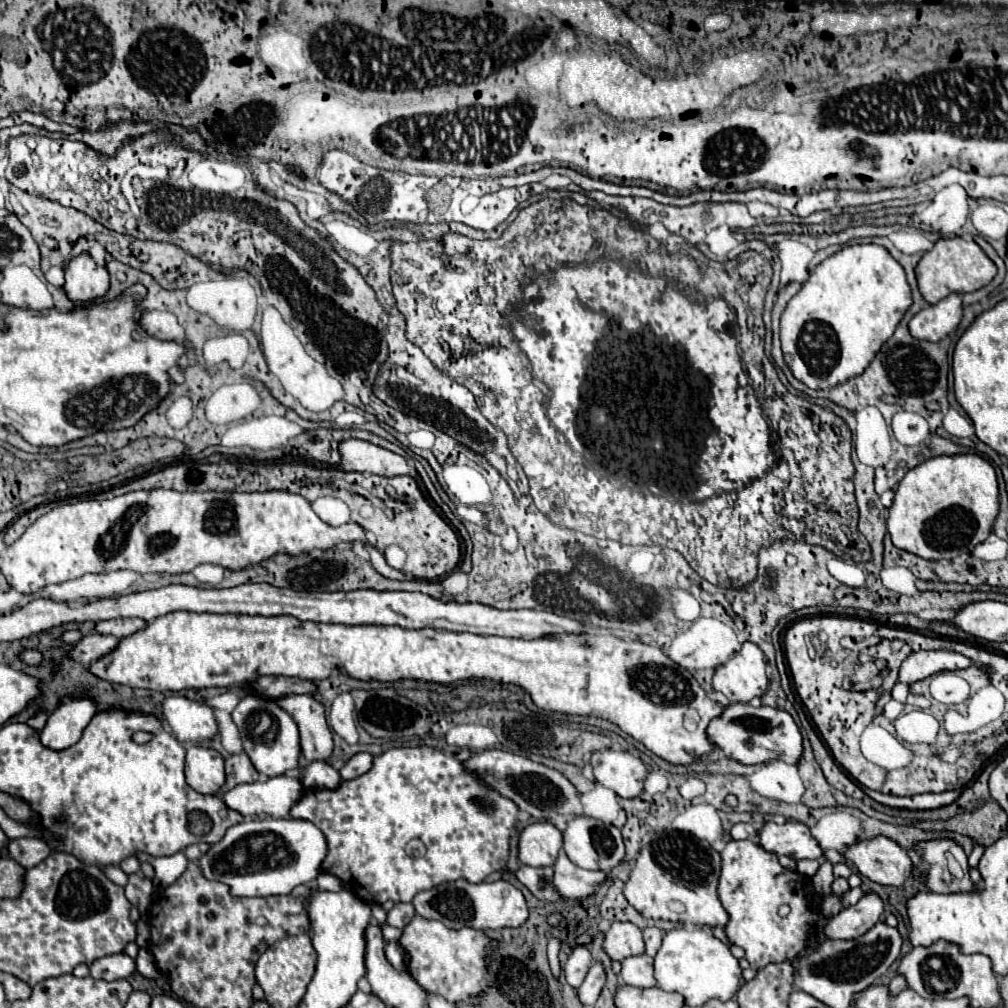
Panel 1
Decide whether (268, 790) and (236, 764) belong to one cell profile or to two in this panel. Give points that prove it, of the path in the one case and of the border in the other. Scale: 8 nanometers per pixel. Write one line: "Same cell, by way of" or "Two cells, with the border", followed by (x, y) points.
Two cells, with the border (222, 798), (223, 795), (227, 793), (227, 791), (231, 791), (232, 788), (238, 787), (242, 784), (256, 783), (259, 780)

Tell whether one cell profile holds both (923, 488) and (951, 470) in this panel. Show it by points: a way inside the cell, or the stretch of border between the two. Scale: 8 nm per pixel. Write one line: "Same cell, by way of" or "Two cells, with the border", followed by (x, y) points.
Same cell, by way of (929, 474)

